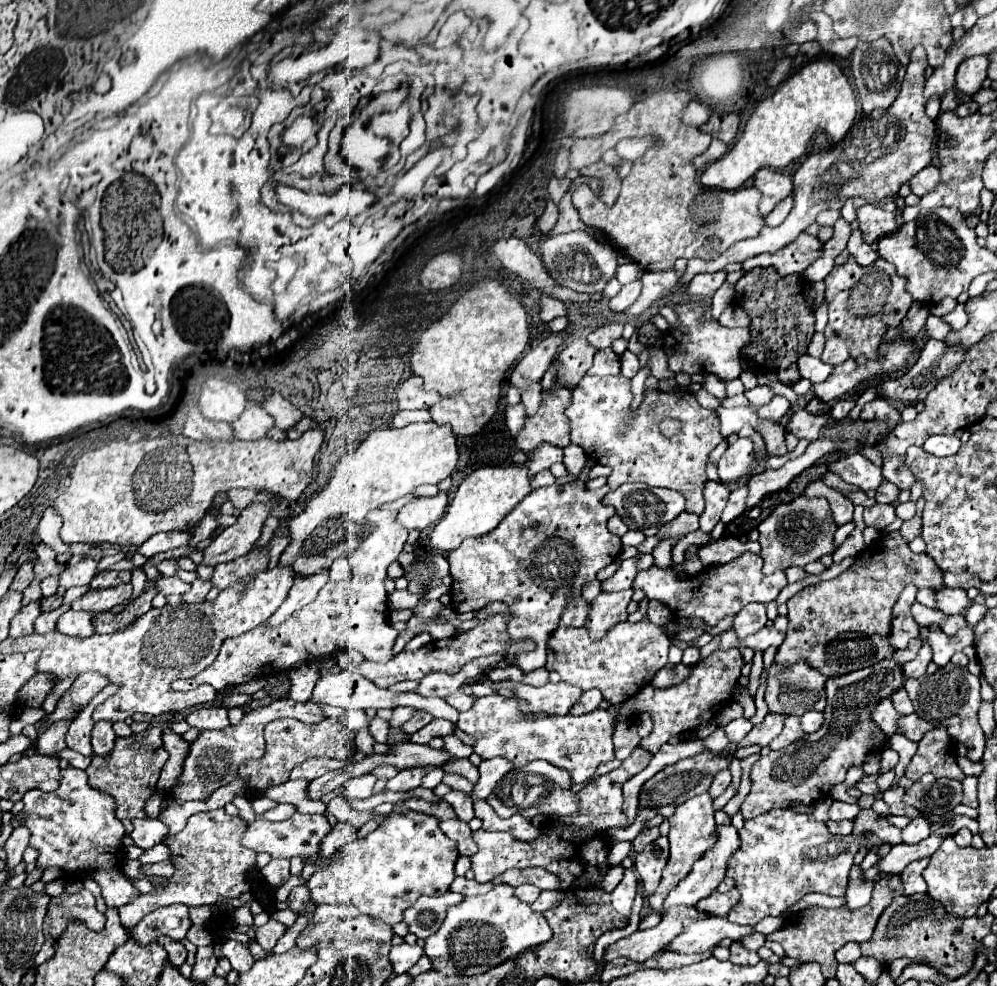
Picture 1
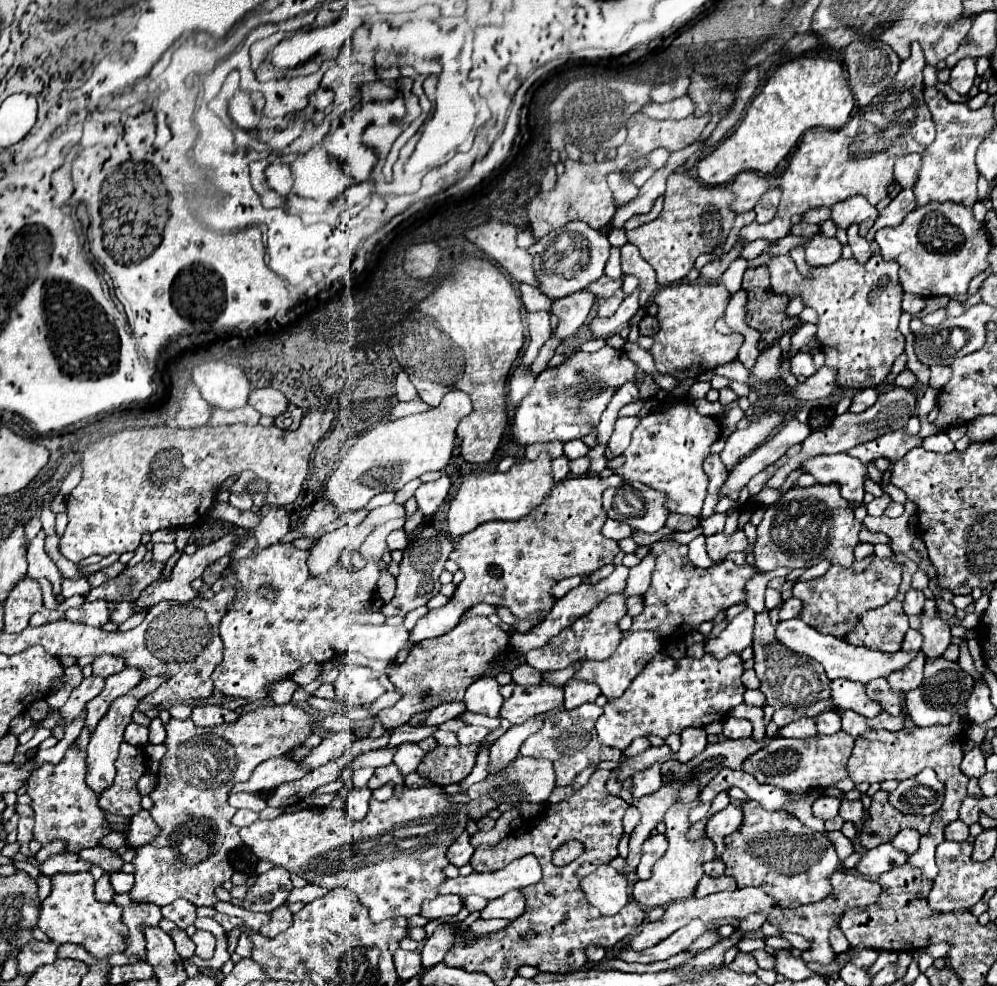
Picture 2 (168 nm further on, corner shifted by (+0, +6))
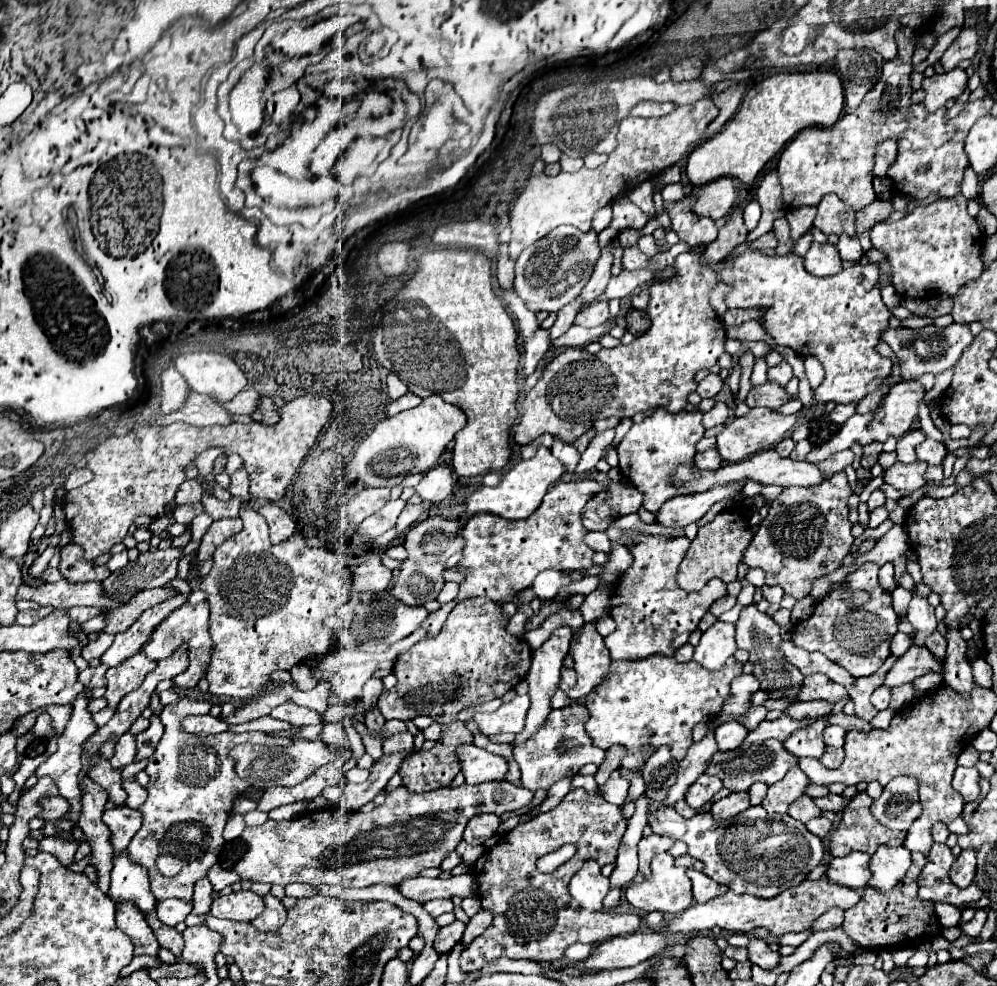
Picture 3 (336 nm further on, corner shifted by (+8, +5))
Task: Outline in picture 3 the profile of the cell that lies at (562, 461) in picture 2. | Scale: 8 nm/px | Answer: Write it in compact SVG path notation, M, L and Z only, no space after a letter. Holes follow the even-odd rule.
M555 438L553 446L551 446L551 452L553 452L553 456L555 456L555 458L559 458L559 460L567 466L567 470L569 470L569 472L573 472L573 470L575 470L577 462L579 462L579 452L577 452L577 448L575 448L573 444L563 442L563 440Z

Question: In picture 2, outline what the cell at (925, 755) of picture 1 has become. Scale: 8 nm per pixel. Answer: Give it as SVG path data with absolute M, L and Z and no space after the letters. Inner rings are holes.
M907 719L907 729L903 731L867 731L857 737L855 749L851 753L851 759L847 763L849 777L855 783L881 783L881 781L895 779L902 781L909 779L923 771L925 767L931 767L937 777L945 783L945 803L941 811L937 811L935 827L931 827L931 835L921 837L919 851L909 857L909 865L921 869L923 879L935 879L937 865L935 865L935 847L943 841L943 829L945 823L951 823L959 817L959 805L967 793L967 775L963 775L959 763L963 759L961 743L963 741L963 723L951 723L951 725L931 725L931 727L917 727Z

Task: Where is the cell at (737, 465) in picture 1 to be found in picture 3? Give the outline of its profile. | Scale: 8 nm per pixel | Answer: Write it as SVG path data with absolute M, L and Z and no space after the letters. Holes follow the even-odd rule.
M753 408L745 416L733 418L725 426L725 430L721 434L717 434L719 454L727 462L739 462L739 460L745 460L747 456L753 456L757 452L769 450L769 448L773 448L777 442L781 442L793 430L795 420L797 420L795 414L793 416L785 416L785 414L781 414L777 410L771 410L771 408Z

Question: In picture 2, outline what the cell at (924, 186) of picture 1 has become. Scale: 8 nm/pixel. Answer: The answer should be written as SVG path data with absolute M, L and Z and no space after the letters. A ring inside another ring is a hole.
M905 155L895 163L895 181L905 189L913 187L921 167L921 155Z

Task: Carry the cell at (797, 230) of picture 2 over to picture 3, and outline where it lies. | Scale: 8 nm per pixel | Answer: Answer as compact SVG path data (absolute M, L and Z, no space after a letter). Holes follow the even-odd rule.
M773 232L763 234L763 236L757 238L755 242L749 242L749 248L755 248L755 250L763 250L763 248L777 248L777 238L775 238Z

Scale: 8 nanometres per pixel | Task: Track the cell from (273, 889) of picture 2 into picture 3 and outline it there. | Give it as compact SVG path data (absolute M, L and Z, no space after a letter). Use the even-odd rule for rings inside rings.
M251 890L233 892L229 896L219 896L209 914L215 918L227 918L227 920L247 920L251 922L263 912L263 898L257 896Z

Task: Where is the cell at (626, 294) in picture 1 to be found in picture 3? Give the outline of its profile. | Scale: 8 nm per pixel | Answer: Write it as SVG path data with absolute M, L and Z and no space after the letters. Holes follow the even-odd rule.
M597 300L597 302L591 302L591 304L585 304L577 318L575 318L575 324L579 326L585 326L585 328L593 328L593 326L601 326L603 322L609 320L609 308L607 308L607 302L605 300Z

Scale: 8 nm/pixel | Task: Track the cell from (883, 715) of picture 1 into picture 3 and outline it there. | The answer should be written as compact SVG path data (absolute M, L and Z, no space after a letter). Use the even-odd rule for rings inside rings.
M811 674L805 676L801 682L801 690L797 694L799 702L805 700L831 700L831 702L841 702L847 700L847 692L841 684L835 684L831 678L827 678L825 674Z

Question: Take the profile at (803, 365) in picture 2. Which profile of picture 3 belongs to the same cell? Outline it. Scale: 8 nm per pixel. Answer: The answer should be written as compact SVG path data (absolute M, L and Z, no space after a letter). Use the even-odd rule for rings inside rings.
M783 360L781 364L769 368L769 372L767 372L767 380L777 382L777 384L783 384L783 386L785 386L791 378L793 378L793 370L791 370L791 366L789 366L785 360Z

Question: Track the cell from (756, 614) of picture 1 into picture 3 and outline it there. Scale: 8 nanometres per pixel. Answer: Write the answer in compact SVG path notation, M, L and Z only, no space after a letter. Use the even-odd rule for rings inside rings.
M715 622L707 632L703 632L701 642L695 648L693 660L707 670L721 670L725 660L737 650L735 626L725 622Z

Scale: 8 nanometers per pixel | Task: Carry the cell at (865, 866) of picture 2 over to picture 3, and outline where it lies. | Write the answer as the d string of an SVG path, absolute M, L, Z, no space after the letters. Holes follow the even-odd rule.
M851 852L843 858L831 858L825 876L841 886L847 888L863 888L867 884L867 876L871 876L867 872L867 860L871 856L867 856L865 852Z

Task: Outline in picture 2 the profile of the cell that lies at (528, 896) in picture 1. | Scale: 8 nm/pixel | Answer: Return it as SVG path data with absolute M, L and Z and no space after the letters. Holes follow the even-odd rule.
M521 889L507 891L507 895L501 895L495 901L489 901L489 905L481 911L483 919L489 917L503 917L503 919L517 919L525 911L525 899Z

